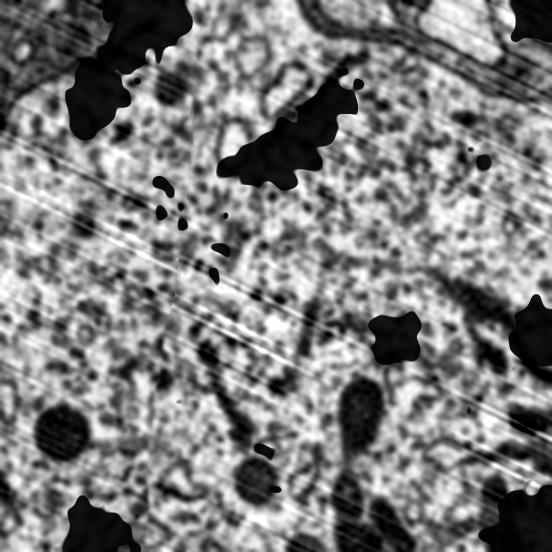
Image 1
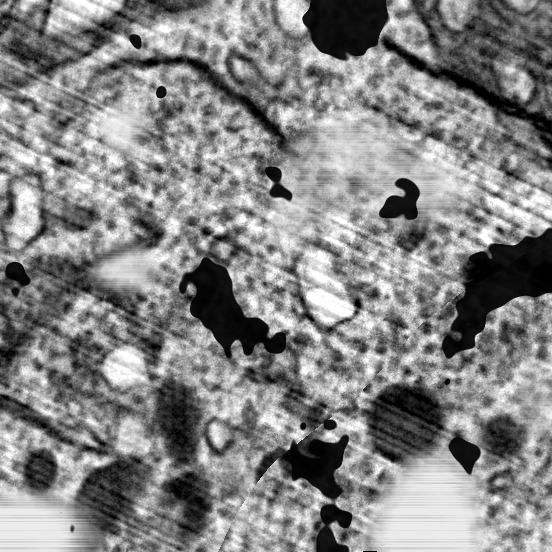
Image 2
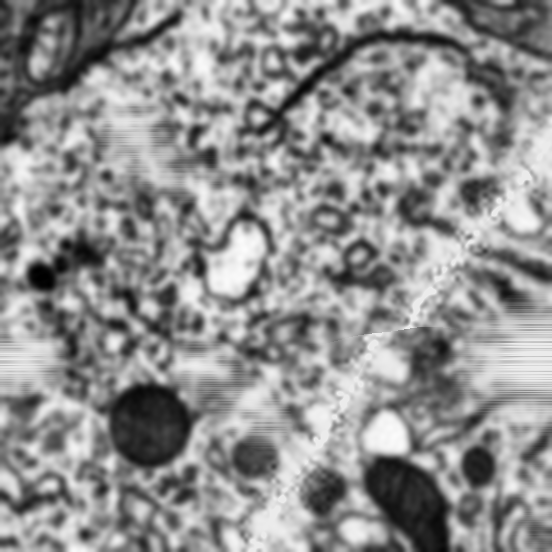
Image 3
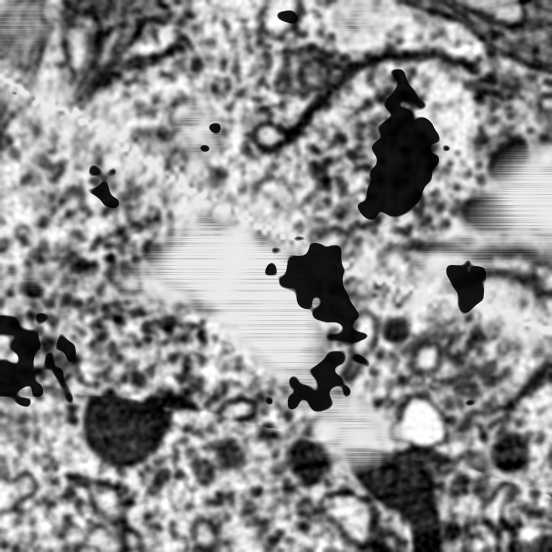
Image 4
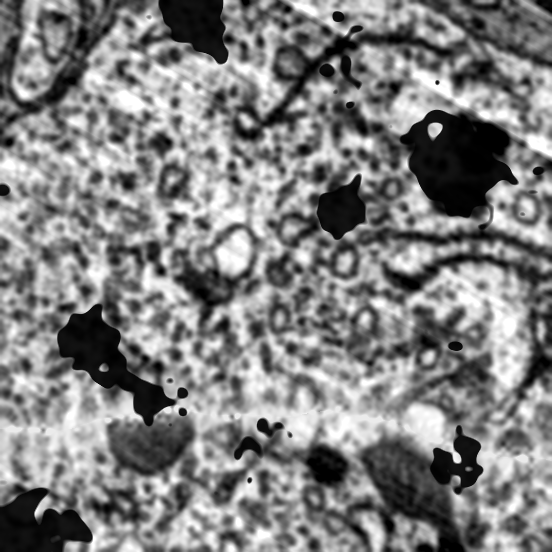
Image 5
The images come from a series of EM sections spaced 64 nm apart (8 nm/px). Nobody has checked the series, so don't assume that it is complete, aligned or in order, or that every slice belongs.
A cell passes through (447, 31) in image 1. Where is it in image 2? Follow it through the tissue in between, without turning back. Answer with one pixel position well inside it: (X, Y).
(78, 4)

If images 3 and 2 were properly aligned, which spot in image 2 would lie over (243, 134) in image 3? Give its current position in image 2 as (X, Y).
(319, 157)

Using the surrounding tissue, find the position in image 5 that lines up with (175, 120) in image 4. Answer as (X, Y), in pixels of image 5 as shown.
(153, 109)

